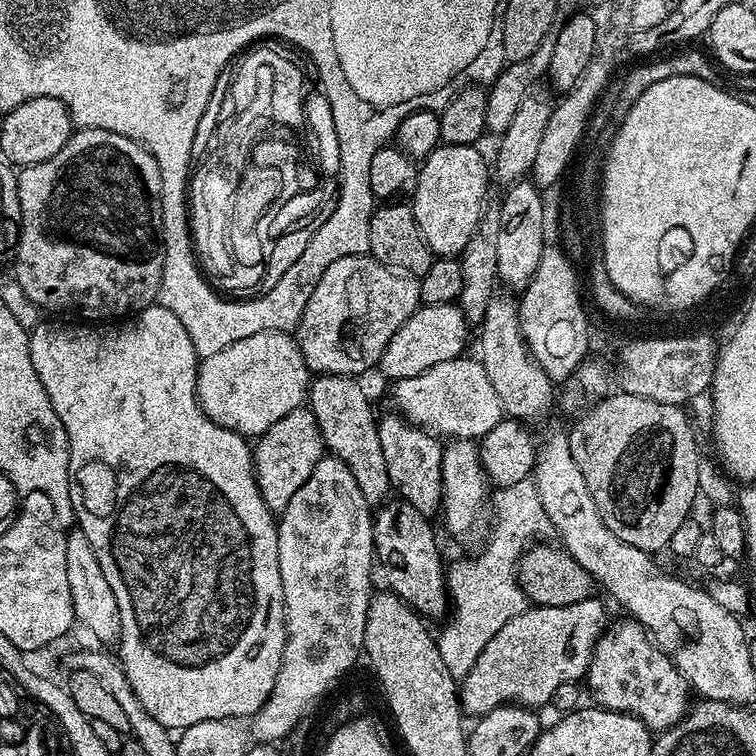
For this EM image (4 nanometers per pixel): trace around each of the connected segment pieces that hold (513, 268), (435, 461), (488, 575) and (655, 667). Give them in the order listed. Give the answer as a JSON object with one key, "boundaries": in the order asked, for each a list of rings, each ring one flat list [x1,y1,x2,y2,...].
{"boundaries":[[[531,179,519,180,511,185,501,199,501,225,499,227,497,274,501,281,516,290,523,290,534,278,538,262,546,247,544,241,544,200,541,189]],[[391,411,381,415,376,425,382,455,386,457,386,474,392,483,391,491,424,516,435,517,435,512,437,515,441,511,444,498,445,445,433,433,404,419,399,411]],[[535,479,514,482,514,486,496,488,490,498,490,508,496,511,492,533,477,556,456,560,447,565,446,583,450,597,450,615,443,621,444,629,435,637,442,661,455,678,462,678,478,662,478,654,486,650,486,642,526,607,526,597,516,580,520,557,537,538,553,531,542,498,538,498]],[[631,618,623,619,601,635,596,649,592,651,586,675,587,695,588,692,592,695,593,705,637,716,653,733,665,732,688,711,690,685,671,658,656,647,642,625]]]}

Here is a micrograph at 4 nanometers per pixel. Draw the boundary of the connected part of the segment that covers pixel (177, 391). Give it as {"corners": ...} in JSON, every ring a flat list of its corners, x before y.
{"corners":[[153,306,143,308,141,312,135,313,131,318,121,319,119,322,108,322,103,326,93,326,88,322,72,322,76,324,48,324,42,322,28,337,28,349,30,350,30,362,34,362,34,370,50,398,50,406,54,406,54,414,62,422,62,426,68,435,68,485,70,486,70,502,75,519,80,519,79,531,90,538,90,546,94,546,94,554,98,554,98,562,102,565,102,574,106,574,106,582,110,582,110,590,114,590,114,598,118,602,118,614,120,615,120,639,118,641,118,661,120,669,123,670,138,702,163,728,169,730,183,730,194,726,198,722,207,720,231,720,233,718,250,718,256,713,274,690,274,682,278,678,278,670,282,662,282,650,284,649,284,595,282,594,282,574,278,574,278,534,276,526,277,517,268,509,262,494,258,490,256,481,256,469,252,467,253,449,249,441,238,432,231,432,222,426,218,426,200,408,200,401,196,399,196,369,198,357,194,350,194,342,190,342,190,334,186,334,186,326,178,322,170,310]]}

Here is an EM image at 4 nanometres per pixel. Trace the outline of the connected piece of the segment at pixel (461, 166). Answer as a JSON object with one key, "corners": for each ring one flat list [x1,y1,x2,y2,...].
{"corners":[[441,143,419,165,418,186,412,191,410,207,414,214,414,222,418,222,418,230,426,242,426,246,436,258,456,258,461,255,463,247,469,241,480,215,484,210,485,197,489,195,490,164,484,161,479,147,471,144]]}

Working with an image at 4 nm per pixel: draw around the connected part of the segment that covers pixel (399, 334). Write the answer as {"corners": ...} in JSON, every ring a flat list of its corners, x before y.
{"corners":[[456,302,450,304,426,304,416,309,409,320,402,322,398,330,394,330,394,338,386,342,386,348,382,350,382,358,378,365,378,372,388,379,388,382,395,382,402,378,414,378,414,374,422,374,430,370,430,366,438,366,438,362,450,362,461,355,464,343,468,340,470,325,463,312]]}

